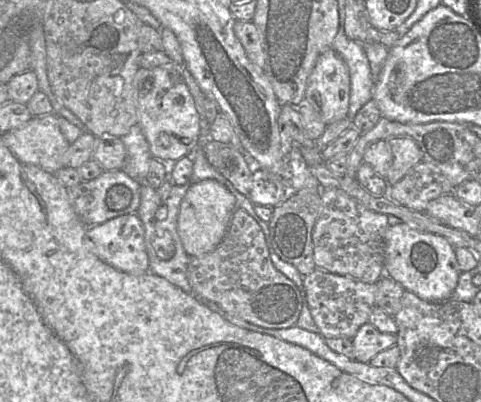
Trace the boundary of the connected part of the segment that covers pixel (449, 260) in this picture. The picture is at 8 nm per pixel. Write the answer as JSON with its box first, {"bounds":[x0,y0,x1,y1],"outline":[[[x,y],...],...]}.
{"bounds":[385,222,460,302],"outline":[[[401,222],[389,225],[385,233],[385,274],[406,291],[426,302],[451,299],[457,286],[460,270],[455,248],[443,237],[420,231]]]}

